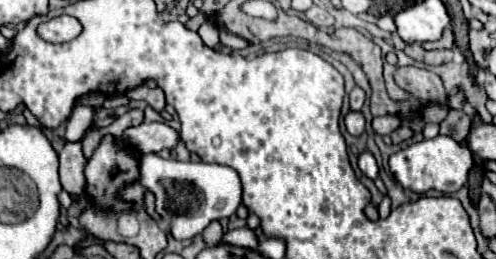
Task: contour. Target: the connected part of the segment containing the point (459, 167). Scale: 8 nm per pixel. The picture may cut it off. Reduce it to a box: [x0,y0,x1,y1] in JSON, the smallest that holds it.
[389,135,475,193]

